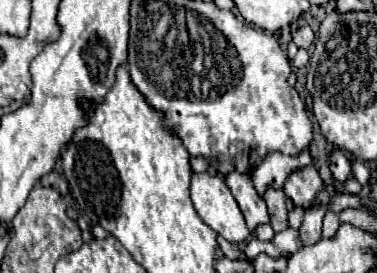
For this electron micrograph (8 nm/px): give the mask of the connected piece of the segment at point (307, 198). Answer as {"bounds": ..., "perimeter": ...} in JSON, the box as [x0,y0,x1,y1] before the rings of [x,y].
{"bounds":[284,165,324,209],"perimeter":[[[308,165],[290,175],[284,183],[284,195],[300,209],[310,209],[316,203],[316,195],[324,189],[324,183],[314,165]]]}

